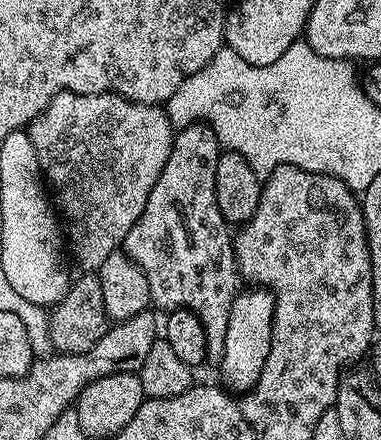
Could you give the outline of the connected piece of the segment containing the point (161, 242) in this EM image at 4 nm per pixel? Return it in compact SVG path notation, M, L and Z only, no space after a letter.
M197 123L179 130L173 136L172 150L166 159L166 167L162 167L162 175L158 179L158 183L154 183L154 191L150 191L142 215L138 215L134 227L130 227L130 231L126 235L122 246L123 252L127 253L129 259L134 263L138 263L142 275L146 275L146 283L150 283L151 304L153 306L157 305L157 307L155 306L157 310L192 309L194 315L198 315L198 319L202 319L202 323L206 327L206 339L208 340L208 361L212 363L219 363L222 359L222 346L226 344L226 327L230 323L230 311L238 292L238 286L236 286L236 281L238 282L238 266L236 263L236 250L234 248L234 233L228 222L222 219L222 211L218 211L218 199L214 195L214 175L218 171L218 159L221 152L220 140L214 135L214 131L209 125Z

